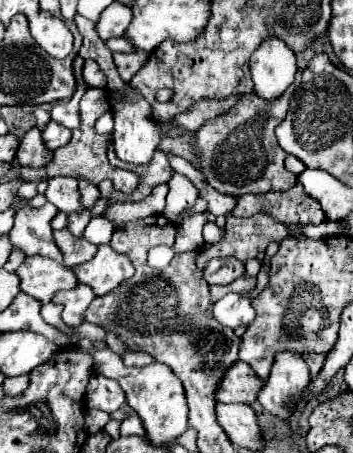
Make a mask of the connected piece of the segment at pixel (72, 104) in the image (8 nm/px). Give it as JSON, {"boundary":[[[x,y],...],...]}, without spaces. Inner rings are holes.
{"boundary":[[[76,57],[74,59],[74,77],[76,78],[76,92],[71,99],[59,101],[52,108],[50,115],[53,120],[64,125],[70,130],[80,127],[79,102],[87,91],[87,86],[83,80],[84,59]]]}

